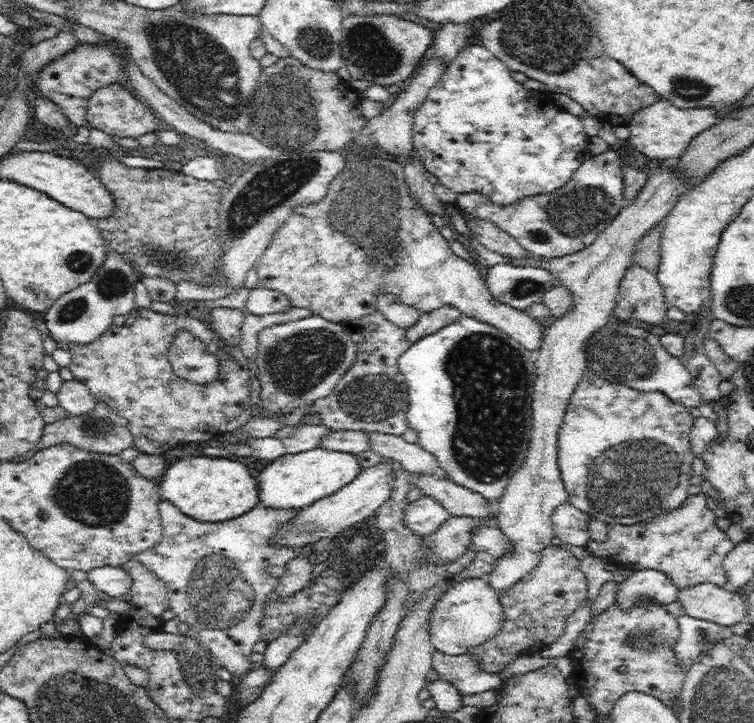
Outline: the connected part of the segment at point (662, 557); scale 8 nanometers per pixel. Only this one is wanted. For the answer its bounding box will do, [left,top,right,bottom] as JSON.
[588,493,735,589]

